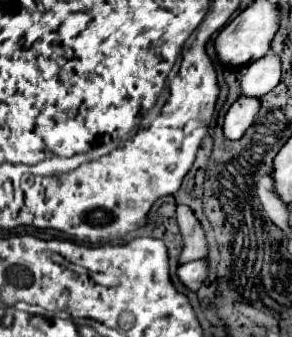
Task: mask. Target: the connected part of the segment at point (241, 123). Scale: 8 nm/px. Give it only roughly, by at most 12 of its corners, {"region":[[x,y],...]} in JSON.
{"region":[[239,97],[227,111],[223,135],[243,137],[259,111],[259,101]]}

